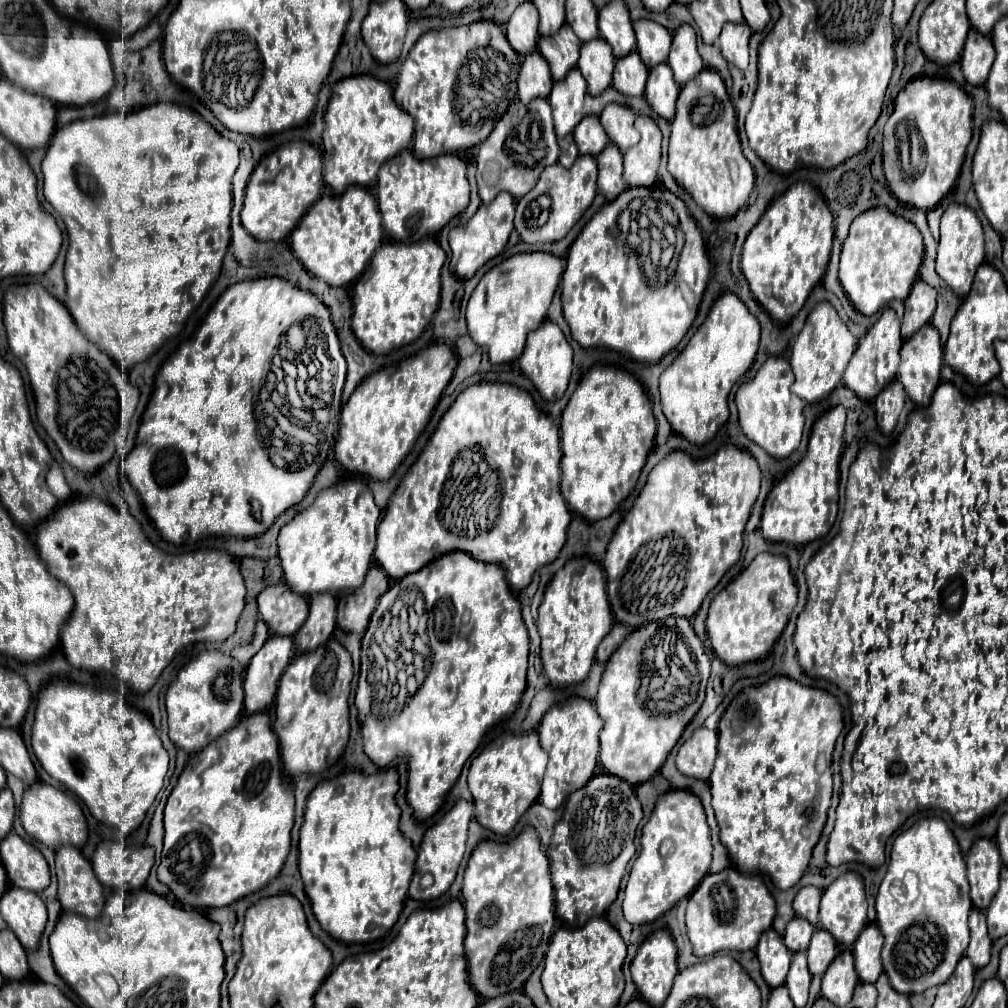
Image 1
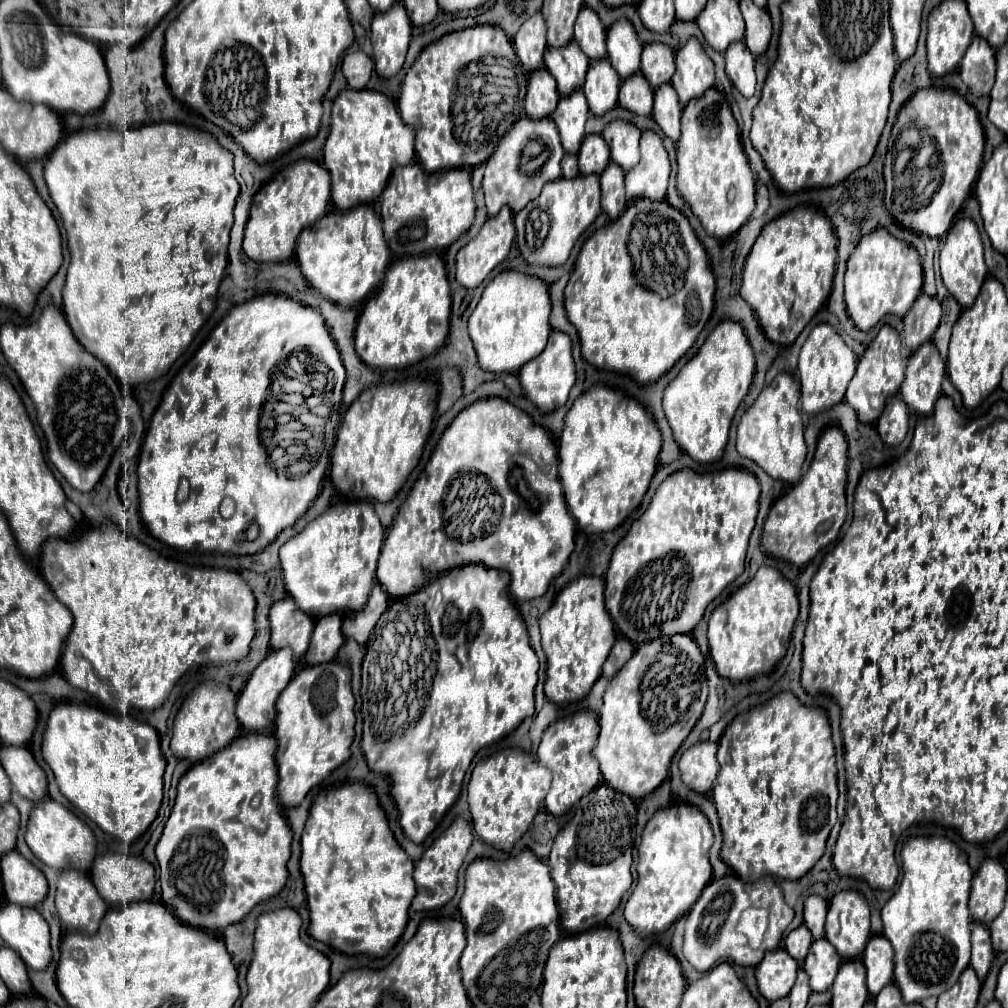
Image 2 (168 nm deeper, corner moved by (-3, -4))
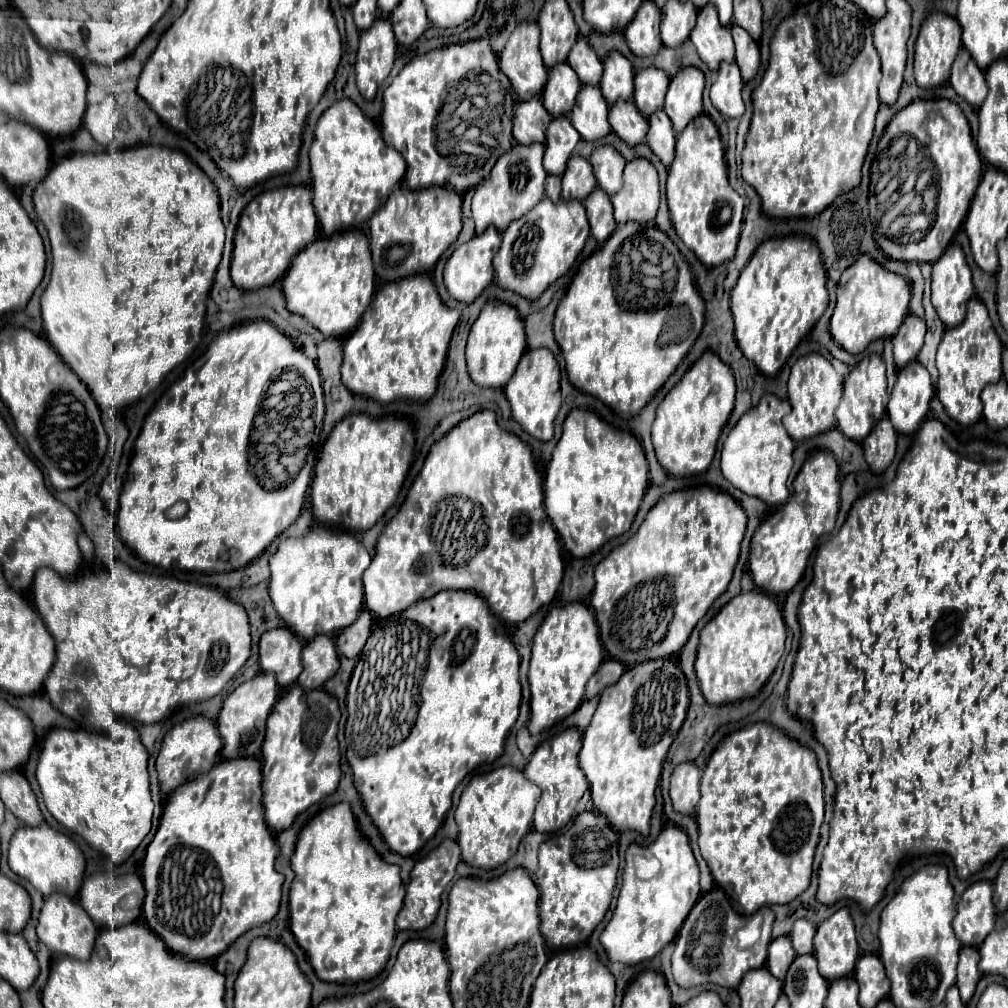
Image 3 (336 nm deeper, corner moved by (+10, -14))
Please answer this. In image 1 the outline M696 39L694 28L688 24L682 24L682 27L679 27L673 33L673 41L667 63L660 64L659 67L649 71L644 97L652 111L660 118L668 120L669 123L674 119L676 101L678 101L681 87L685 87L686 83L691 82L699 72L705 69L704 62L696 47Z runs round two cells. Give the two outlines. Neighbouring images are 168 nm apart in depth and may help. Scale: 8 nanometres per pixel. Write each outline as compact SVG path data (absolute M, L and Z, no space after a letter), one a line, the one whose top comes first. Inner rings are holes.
M688 24L676 29L668 56L668 66L673 72L675 84L685 87L686 83L705 69L704 62L696 47L696 32Z
M663 63L649 71L644 97L653 112L671 123L675 116L680 89L681 87L675 84L670 66Z

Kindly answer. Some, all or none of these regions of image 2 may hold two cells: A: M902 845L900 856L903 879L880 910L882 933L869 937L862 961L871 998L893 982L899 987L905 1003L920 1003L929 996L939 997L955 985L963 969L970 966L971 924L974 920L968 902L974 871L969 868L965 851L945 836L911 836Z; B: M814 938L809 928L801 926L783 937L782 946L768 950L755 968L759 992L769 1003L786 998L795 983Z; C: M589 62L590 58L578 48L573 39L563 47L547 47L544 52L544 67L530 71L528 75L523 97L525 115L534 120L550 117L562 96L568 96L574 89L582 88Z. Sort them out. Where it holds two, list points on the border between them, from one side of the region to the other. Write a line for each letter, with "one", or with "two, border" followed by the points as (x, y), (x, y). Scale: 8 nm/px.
A: two, border (882, 932), (882, 935), (888, 941), (893, 951), (893, 981)
B: two, border (782, 945), (791, 956), (800, 966)
C: two, border (544, 67), (548, 69), (555, 80), (556, 89), (561, 96)

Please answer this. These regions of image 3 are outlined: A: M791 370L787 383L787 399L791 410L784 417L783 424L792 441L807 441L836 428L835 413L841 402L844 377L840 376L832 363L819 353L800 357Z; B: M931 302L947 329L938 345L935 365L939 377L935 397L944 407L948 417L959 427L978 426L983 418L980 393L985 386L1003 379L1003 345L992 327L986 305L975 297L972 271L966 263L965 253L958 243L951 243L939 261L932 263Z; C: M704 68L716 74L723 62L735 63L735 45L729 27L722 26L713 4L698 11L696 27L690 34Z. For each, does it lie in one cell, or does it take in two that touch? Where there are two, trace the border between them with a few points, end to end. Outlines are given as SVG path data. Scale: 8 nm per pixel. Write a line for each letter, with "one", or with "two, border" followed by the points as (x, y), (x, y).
A: one
B: two, border (974, 297), (967, 302), (961, 322), (947, 328)
C: one

